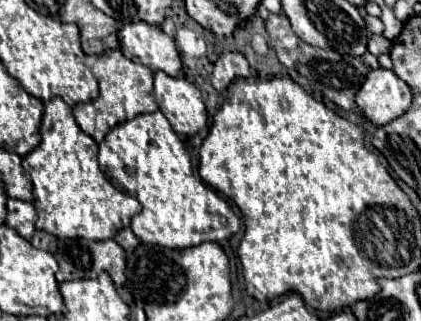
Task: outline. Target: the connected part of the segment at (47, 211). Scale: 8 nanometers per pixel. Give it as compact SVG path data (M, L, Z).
M54 96L44 106L42 142L34 152L22 158L22 166L34 184L34 208L38 212L36 228L54 234L56 238L88 238L108 240L116 232L130 226L134 214L142 210L138 200L116 186L104 176L98 166L98 144L80 130L72 116L72 108Z

